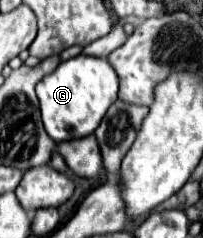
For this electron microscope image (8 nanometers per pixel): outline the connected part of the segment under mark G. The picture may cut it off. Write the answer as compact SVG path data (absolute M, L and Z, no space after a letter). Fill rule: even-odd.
M79 54L71 60L61 62L53 74L45 76L37 84L41 118L47 134L55 142L85 138L93 134L107 108L117 100L117 90L119 76L115 74L115 68L109 64L107 58Z

